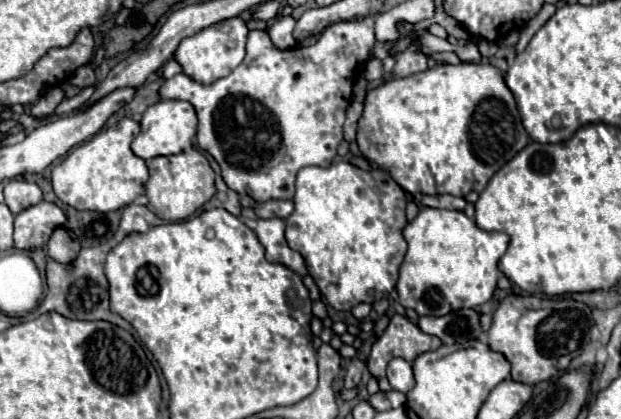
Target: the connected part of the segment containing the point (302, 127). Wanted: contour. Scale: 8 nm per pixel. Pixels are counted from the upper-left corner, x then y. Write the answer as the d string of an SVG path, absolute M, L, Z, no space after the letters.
M373 16L331 24L327 30L323 30L321 38L313 46L291 50L277 50L271 44L267 32L251 30L245 60L229 76L213 82L211 86L199 86L185 74L177 74L175 78L163 82L159 96L187 100L193 104L199 118L197 144L215 156L223 170L221 176L231 190L241 196L247 194L255 202L291 200L295 192L295 176L301 168L331 166L337 146L343 140L345 110L353 94L355 76L359 76L359 68L363 68L363 64L373 58L375 42Z

